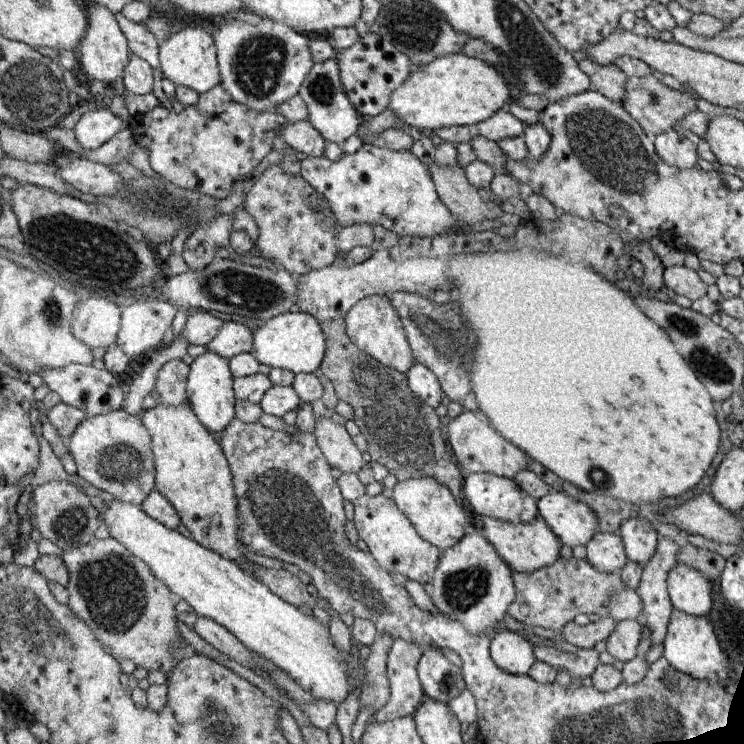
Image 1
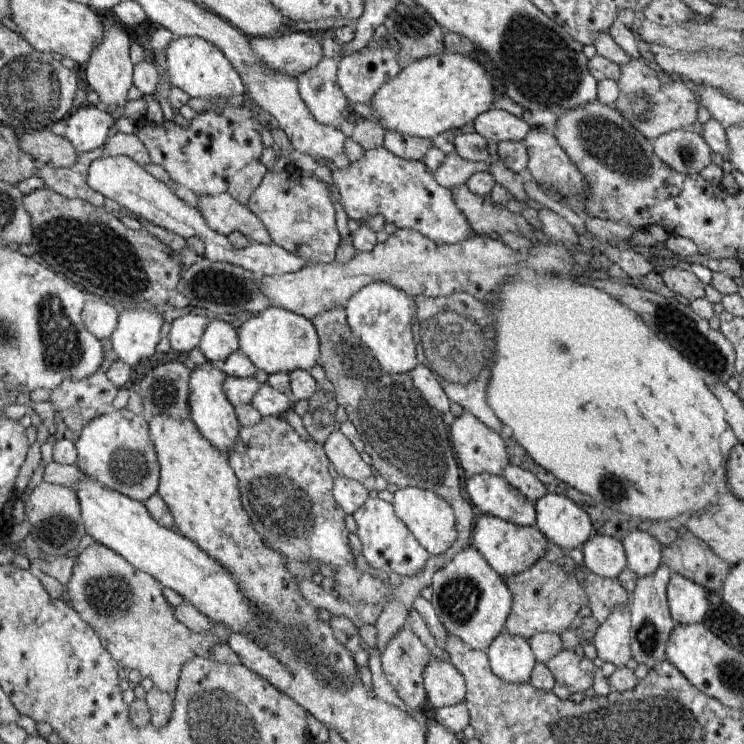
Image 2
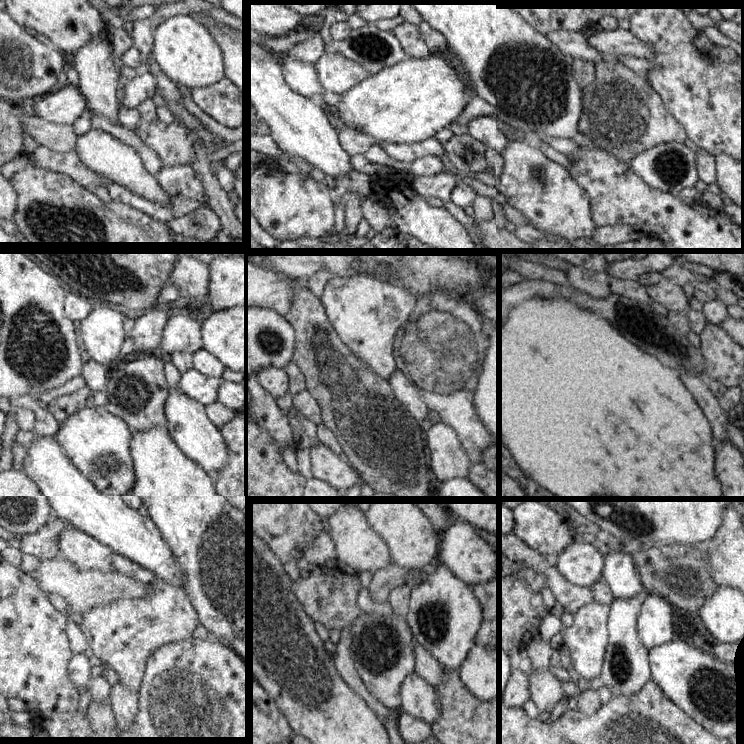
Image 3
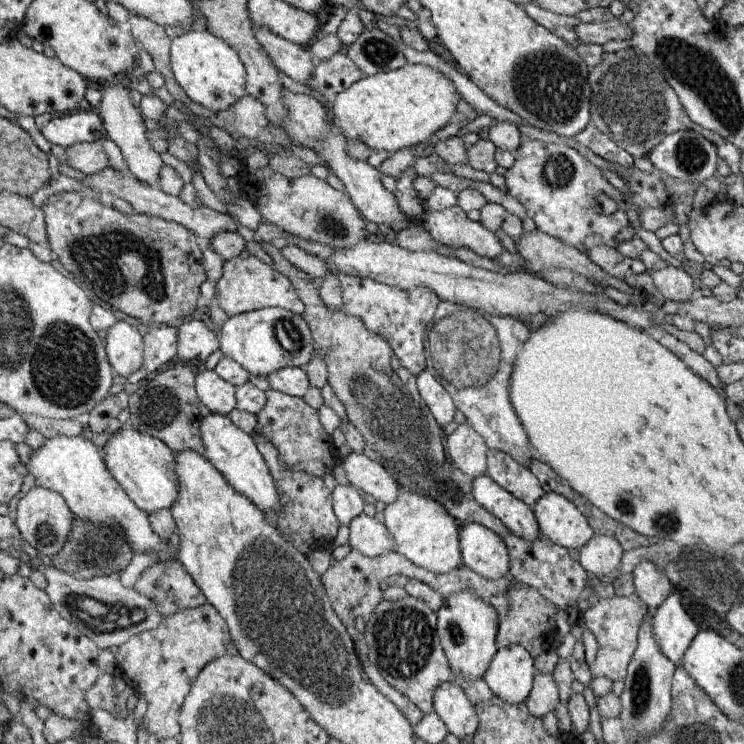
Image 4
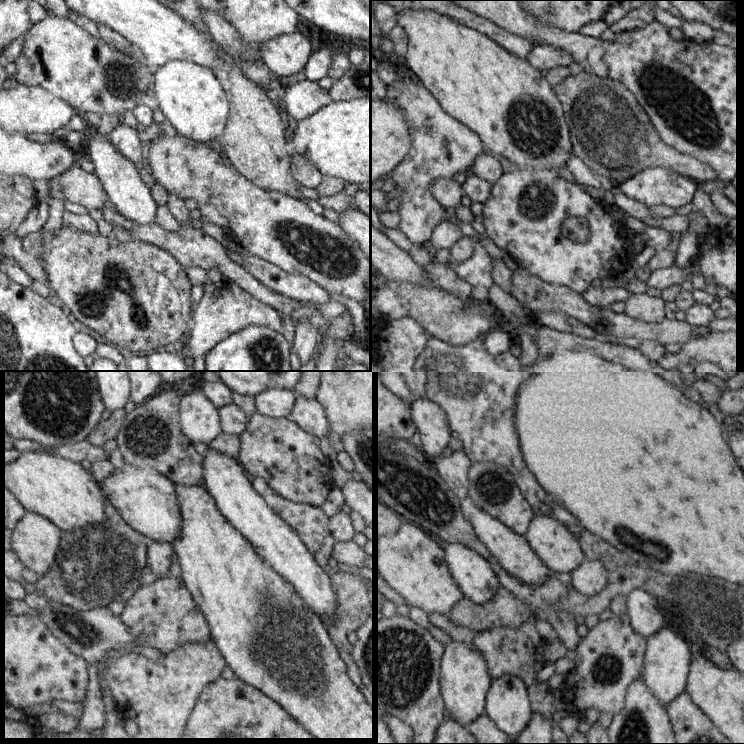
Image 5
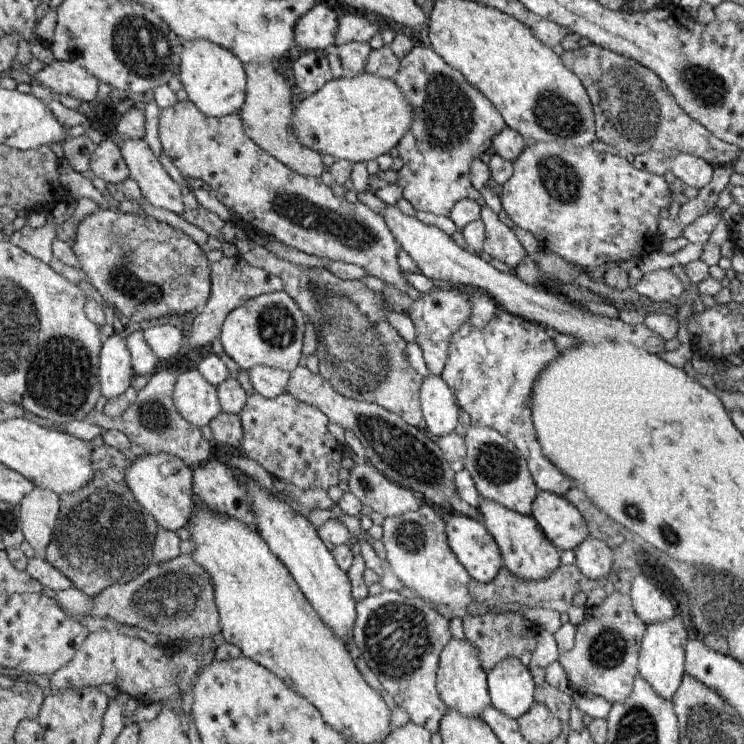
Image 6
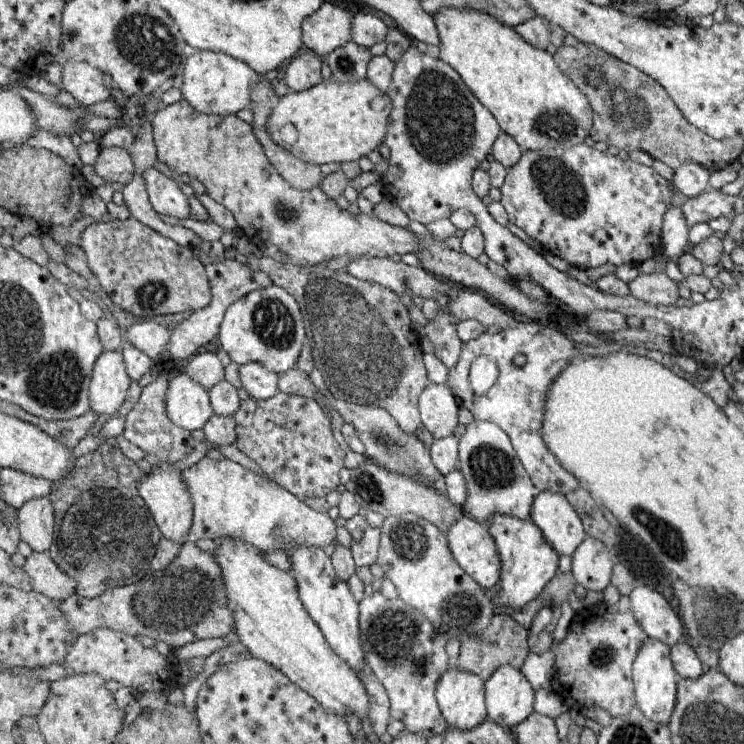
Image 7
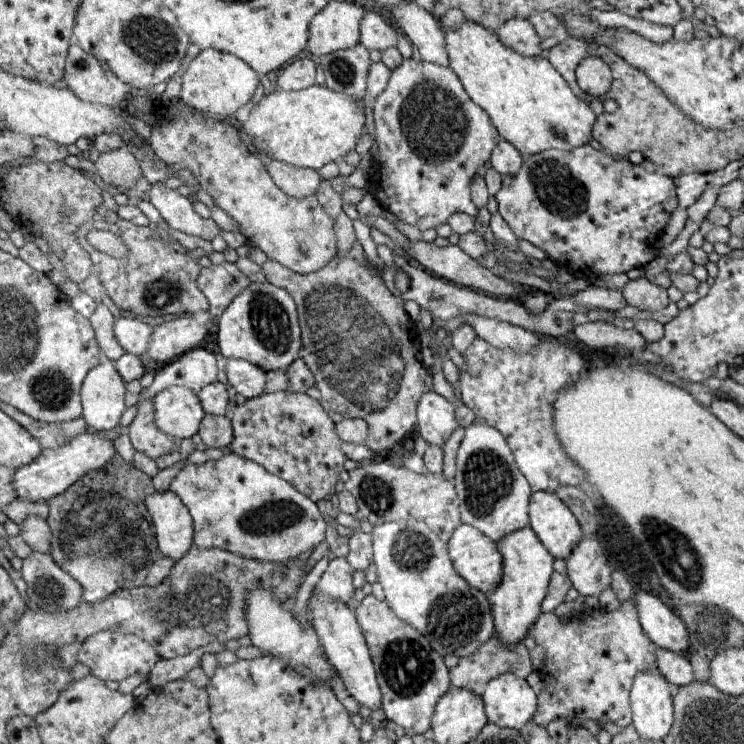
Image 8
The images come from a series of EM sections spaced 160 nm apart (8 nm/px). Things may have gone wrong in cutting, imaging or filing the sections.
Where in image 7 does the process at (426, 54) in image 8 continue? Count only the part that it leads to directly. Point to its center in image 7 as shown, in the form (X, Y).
(419, 26)

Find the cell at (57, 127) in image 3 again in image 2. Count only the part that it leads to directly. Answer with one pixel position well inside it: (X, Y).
(44, 146)

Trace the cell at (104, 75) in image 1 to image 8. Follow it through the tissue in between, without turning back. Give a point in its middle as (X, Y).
(179, 211)

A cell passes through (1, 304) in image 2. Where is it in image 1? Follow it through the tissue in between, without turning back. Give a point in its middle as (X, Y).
(24, 314)

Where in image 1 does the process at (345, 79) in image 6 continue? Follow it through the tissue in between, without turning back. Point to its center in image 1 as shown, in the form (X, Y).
(458, 90)

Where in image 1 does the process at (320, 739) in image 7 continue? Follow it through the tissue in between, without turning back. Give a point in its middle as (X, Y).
(218, 743)

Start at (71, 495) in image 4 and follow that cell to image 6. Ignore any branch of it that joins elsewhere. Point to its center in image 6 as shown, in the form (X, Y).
(52, 460)

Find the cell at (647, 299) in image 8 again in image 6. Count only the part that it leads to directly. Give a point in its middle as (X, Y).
(662, 286)

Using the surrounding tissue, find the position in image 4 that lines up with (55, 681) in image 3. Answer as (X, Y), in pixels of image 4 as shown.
(91, 704)

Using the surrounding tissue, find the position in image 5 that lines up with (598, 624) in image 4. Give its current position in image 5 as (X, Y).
(595, 648)

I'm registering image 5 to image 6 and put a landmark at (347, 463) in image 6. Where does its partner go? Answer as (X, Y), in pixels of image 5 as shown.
(342, 484)

